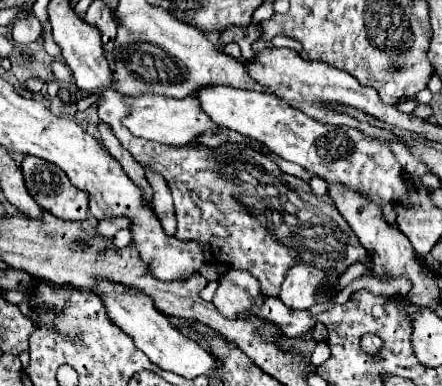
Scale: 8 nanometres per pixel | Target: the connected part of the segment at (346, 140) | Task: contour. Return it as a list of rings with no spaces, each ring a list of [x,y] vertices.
[[[208,87],[198,93],[204,113],[218,125],[224,125],[244,137],[252,137],[264,143],[278,157],[292,161],[306,171],[322,177],[326,183],[344,185],[346,189],[356,189],[370,203],[384,207],[400,201],[406,189],[404,169],[396,161],[392,149],[378,139],[364,135],[352,127],[330,125],[304,115],[300,109],[288,105],[280,97],[260,91],[242,91],[234,87]]]

